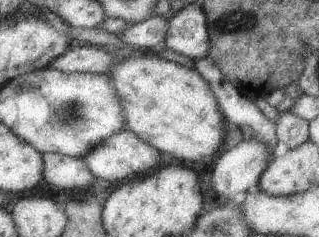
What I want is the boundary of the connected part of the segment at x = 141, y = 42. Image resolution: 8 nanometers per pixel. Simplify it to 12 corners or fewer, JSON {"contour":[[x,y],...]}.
{"contour":[[152,16],[117,36],[132,49],[166,41],[170,23]]}

